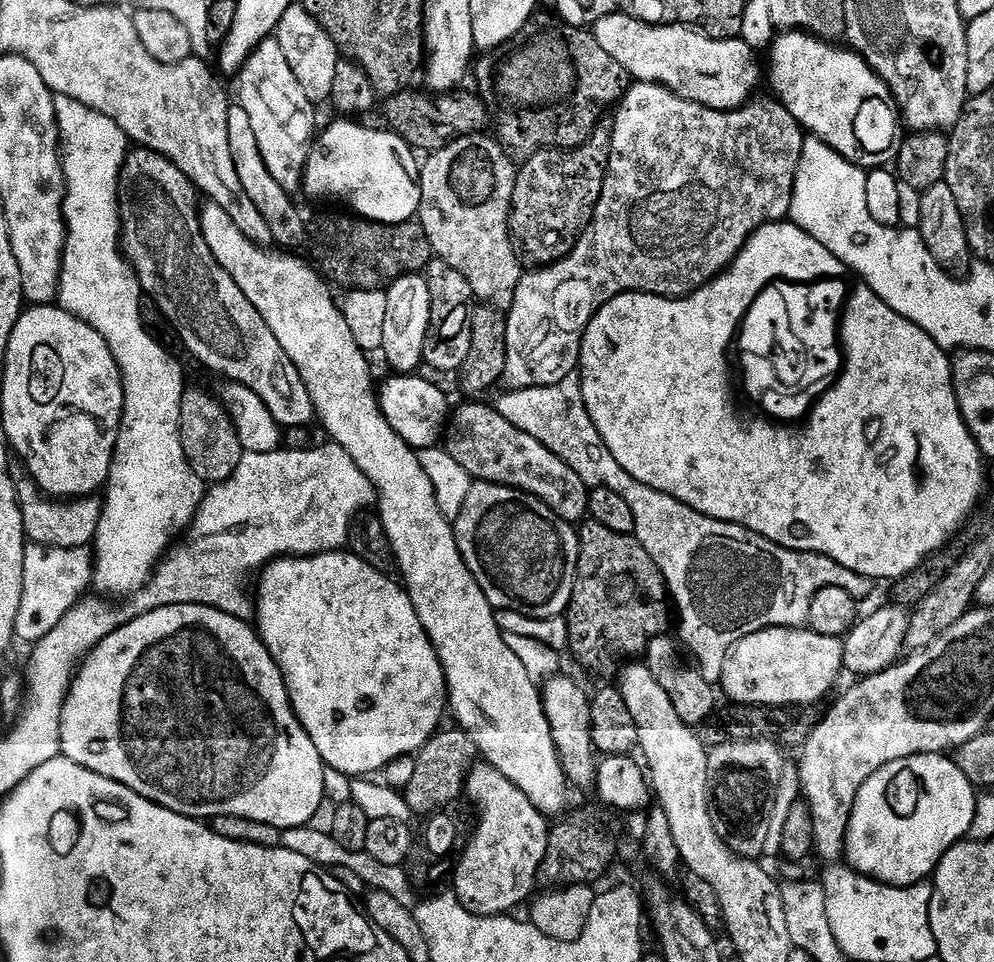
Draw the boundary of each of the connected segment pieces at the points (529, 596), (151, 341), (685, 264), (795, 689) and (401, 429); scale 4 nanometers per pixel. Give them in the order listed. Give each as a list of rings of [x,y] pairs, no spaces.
[[[473,483],[470,494],[466,494],[466,502],[462,506],[462,510],[454,517],[454,531],[458,548],[461,554],[464,555],[464,561],[468,563],[470,571],[479,574],[476,581],[480,589],[486,594],[486,598],[493,610],[505,608],[508,612],[521,612],[522,615],[529,616],[532,620],[552,620],[555,616],[562,614],[564,616],[569,611],[572,595],[574,594],[574,586],[576,585],[576,567],[582,559],[580,540],[576,537],[577,529],[561,520],[560,516],[554,514],[554,510],[550,510],[550,506],[543,504],[539,498],[530,495],[529,492],[522,492],[519,488],[508,488],[505,484]]]
[[[63,94],[56,96],[56,125],[60,127],[66,189],[66,235],[64,257],[60,259],[58,304],[88,321],[108,339],[124,382],[124,411],[120,417],[120,433],[116,439],[116,453],[112,455],[112,469],[108,471],[108,483],[102,496],[101,520],[94,539],[92,583],[109,597],[130,598],[147,587],[168,549],[192,523],[204,500],[206,484],[192,469],[180,433],[180,411],[186,389],[184,372],[179,362],[144,329],[144,320],[140,317],[140,278],[122,251],[120,172],[130,151],[128,135],[105,112]]]
[[[636,82],[628,89],[622,108],[614,112],[614,118],[616,118],[616,125],[612,128],[612,153],[609,154],[608,160],[606,156],[604,185],[602,194],[595,208],[592,209],[592,221],[585,226],[584,232],[576,239],[575,246],[567,256],[552,264],[533,267],[531,269],[533,272],[525,271],[521,275],[512,307],[507,309],[506,370],[503,383],[508,384],[509,389],[548,387],[573,375],[580,362],[580,344],[584,341],[584,331],[596,316],[598,309],[606,306],[606,302],[610,302],[615,296],[621,296],[624,292],[649,292],[652,296],[669,298],[690,296],[698,289],[706,287],[711,280],[715,280],[725,268],[729,267],[743,250],[745,242],[762,225],[783,221],[788,216],[806,133],[794,118],[794,114],[790,114],[790,110],[786,110],[786,106],[779,100],[756,98],[737,111],[723,112],[707,108],[698,102],[690,102],[679,96],[677,92],[671,92],[663,84]]]
[[[767,628],[742,638],[724,662],[724,692],[736,706],[763,706],[765,709],[788,708],[792,704],[816,704],[836,684],[844,666],[844,640],[823,636],[802,628]]]
[[[392,374],[392,377],[389,378],[388,381],[385,382],[384,385],[379,385],[378,388],[378,399],[380,401],[380,408],[384,411],[384,416],[387,417],[388,421],[390,422],[392,429],[396,431],[397,434],[401,438],[406,441],[410,445],[411,448],[415,448],[417,450],[432,450],[437,447],[436,444],[439,442],[441,443],[442,437],[445,435],[446,429],[450,423],[450,407],[448,408],[448,396],[446,393],[443,392],[442,389],[439,388],[438,385],[435,384],[432,380],[427,380],[426,377],[420,376],[421,374]]]

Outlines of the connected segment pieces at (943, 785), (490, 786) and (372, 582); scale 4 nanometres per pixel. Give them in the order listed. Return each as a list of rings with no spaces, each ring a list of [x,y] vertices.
[[[951,755],[912,756],[908,760],[901,760],[898,766],[878,770],[856,794],[852,817],[848,823],[847,863],[860,875],[881,884],[911,889],[911,884],[924,879],[927,881],[935,873],[940,859],[973,831],[977,803],[977,789]]]
[[[478,762],[473,765],[468,774],[466,785],[467,795],[484,803],[484,809],[480,812],[480,825],[456,868],[456,888],[454,895],[459,898],[460,905],[466,910],[475,912],[478,916],[499,916],[511,913],[524,899],[527,901],[533,895],[532,887],[536,884],[536,875],[541,875],[544,867],[544,858],[548,855],[549,821],[543,812],[539,812],[526,798],[514,782],[510,782],[495,766],[487,762]]]
[[[333,550],[330,552],[318,552],[314,556],[301,556],[299,558],[277,558],[268,565],[267,568],[263,569],[262,575],[258,580],[258,588],[260,584],[260,600],[258,596],[258,612],[260,608],[260,636],[264,639],[264,644],[268,647],[268,652],[273,656],[275,667],[279,668],[281,674],[284,675],[284,687],[286,689],[287,699],[292,699],[291,711],[300,720],[300,724],[305,730],[310,734],[310,738],[314,742],[314,746],[320,752],[320,757],[324,759],[325,765],[329,769],[332,768],[336,772],[341,772],[344,776],[350,776],[349,778],[368,778],[373,774],[371,772],[378,773],[381,770],[387,768],[388,764],[394,762],[400,756],[410,756],[419,753],[420,749],[436,735],[438,729],[441,727],[440,719],[443,718],[444,712],[449,711],[450,705],[448,703],[448,679],[444,676],[444,667],[440,665],[440,659],[436,653],[436,647],[432,645],[432,639],[428,637],[428,631],[422,626],[422,622],[418,618],[418,614],[414,610],[412,605],[412,600],[408,597],[407,591],[403,583],[397,582],[396,584],[392,581],[393,577],[391,575],[382,573],[378,571],[374,566],[370,566],[361,556],[353,554],[348,550]]]

